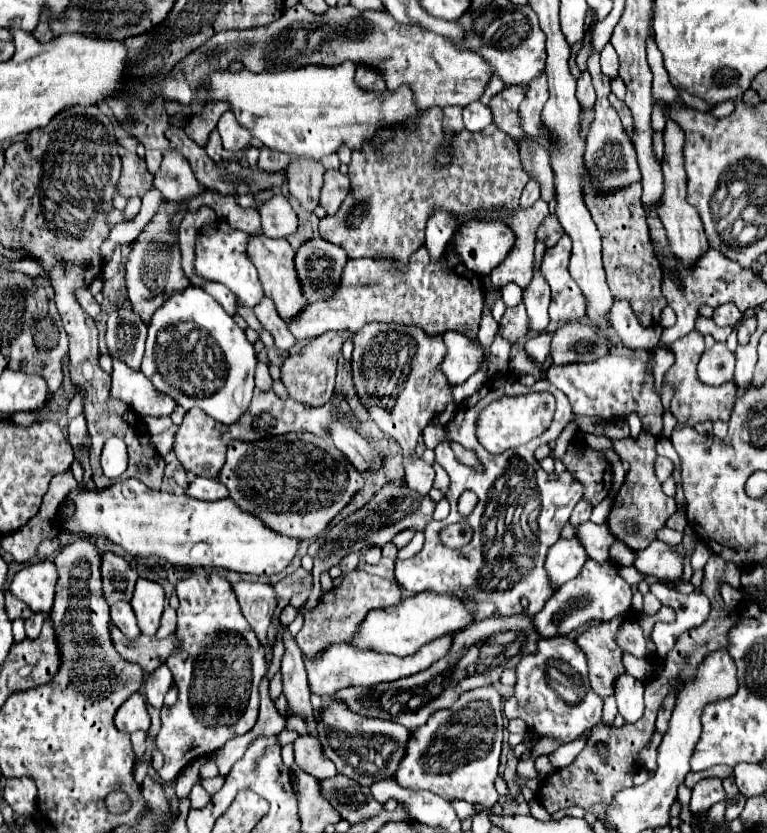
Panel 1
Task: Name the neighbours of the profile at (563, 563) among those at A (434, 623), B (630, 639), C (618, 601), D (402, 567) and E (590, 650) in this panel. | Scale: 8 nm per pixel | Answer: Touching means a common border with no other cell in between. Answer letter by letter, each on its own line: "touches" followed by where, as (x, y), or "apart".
A: apart
B: apart
C: touches (574, 577)
D: touches (545, 567)
E: apart

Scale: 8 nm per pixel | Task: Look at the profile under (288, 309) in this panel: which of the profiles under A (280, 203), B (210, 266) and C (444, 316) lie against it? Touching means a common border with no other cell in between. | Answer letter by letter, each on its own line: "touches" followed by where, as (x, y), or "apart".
A: touches (273, 237)
B: touches (254, 266)
C: touches (298, 314)

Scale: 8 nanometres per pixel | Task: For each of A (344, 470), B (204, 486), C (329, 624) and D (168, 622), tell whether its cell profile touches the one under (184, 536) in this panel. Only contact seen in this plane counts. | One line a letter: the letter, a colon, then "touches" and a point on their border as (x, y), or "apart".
A: touches (262, 520)
B: touches (203, 499)
C: apart
D: apart

